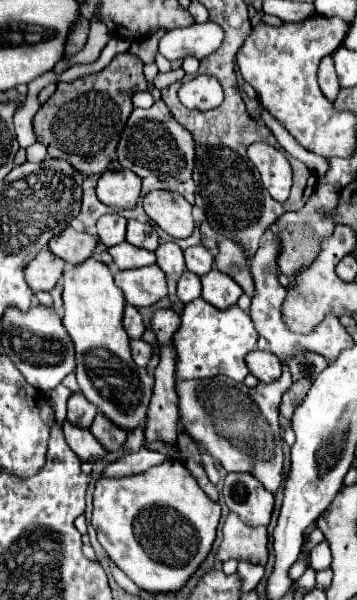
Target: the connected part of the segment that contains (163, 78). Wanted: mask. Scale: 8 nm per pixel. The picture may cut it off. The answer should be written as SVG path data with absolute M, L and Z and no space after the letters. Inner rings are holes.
M178 69L178 71L168 71L168 73L158 73L158 75L154 77L152 85L158 87L158 89L164 89L164 87L172 85L174 81L180 81L182 77L184 77L184 71L182 71L182 69Z

